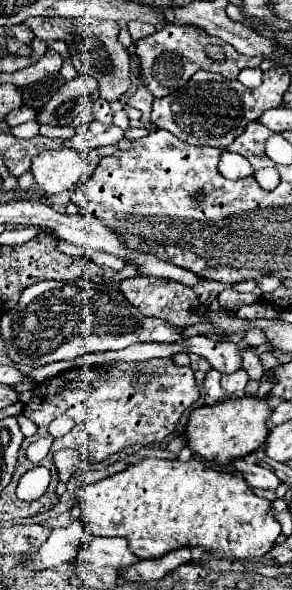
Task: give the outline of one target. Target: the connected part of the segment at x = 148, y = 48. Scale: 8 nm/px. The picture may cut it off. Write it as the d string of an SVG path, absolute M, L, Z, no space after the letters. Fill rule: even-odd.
M167 23L161 31L155 35L149 35L145 39L139 39L133 43L137 57L141 61L141 83L143 87L153 95L153 97L167 97L181 89L199 69L205 71L215 71L231 81L237 79L237 75L247 69L247 67L259 67L265 61L265 55L255 55L255 57L245 57L235 47L229 43L221 41L219 37L211 37L205 29L195 27L195 25L177 25L177 23ZM209 45L219 45L225 51L223 61L213 61L207 57L205 47Z

